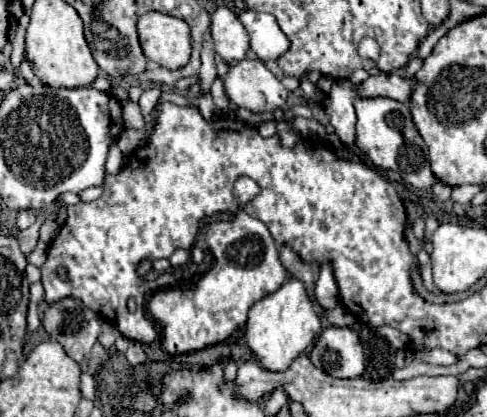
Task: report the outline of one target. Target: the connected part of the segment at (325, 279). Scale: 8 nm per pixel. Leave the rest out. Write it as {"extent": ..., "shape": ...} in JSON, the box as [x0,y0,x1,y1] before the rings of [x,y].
{"extent":[315,263,337,309],"shape":[[[323,263],[321,267],[321,273],[319,273],[319,279],[315,283],[315,297],[317,297],[317,303],[323,307],[323,309],[333,309],[337,307],[337,287],[335,287],[335,279],[331,275],[331,265],[329,263]]]}

